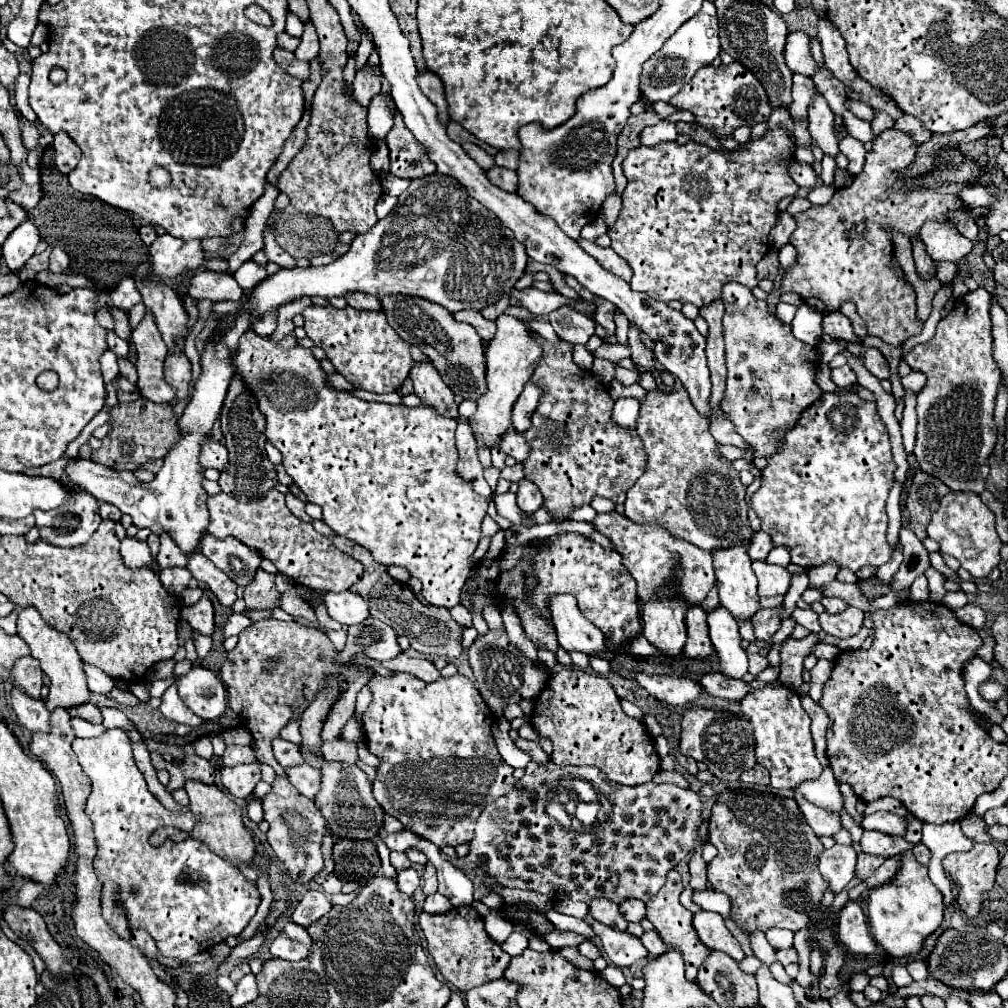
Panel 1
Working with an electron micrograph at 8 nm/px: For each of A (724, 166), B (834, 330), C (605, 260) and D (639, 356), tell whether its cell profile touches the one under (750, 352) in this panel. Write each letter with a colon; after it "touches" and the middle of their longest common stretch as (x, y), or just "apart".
A: touches (733, 281)
B: apart
C: apart
D: apart

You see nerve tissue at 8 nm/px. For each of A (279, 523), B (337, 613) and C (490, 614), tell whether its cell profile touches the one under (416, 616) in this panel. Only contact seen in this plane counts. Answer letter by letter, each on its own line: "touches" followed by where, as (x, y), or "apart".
A: touches (352, 557)
B: touches (363, 598)
C: apart

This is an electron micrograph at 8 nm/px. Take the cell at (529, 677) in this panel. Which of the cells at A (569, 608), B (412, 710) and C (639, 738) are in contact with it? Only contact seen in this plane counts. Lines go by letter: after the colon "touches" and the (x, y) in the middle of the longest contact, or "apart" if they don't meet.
A: apart
B: touches (484, 701)
C: touches (543, 687)

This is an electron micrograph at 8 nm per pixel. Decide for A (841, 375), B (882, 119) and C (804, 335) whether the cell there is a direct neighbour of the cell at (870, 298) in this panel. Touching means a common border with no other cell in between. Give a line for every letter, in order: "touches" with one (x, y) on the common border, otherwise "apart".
A: apart
B: touches (884, 131)
C: touches (814, 308)

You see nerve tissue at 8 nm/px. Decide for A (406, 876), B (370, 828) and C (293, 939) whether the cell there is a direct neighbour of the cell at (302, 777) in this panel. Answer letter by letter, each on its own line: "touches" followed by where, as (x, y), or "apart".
A: apart
B: touches (321, 784)
C: apart

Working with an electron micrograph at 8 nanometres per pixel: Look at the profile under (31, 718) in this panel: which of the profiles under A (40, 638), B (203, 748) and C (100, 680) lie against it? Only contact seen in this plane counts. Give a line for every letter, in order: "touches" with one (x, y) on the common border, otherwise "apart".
A: touches (46, 705)
B: apart
C: apart

